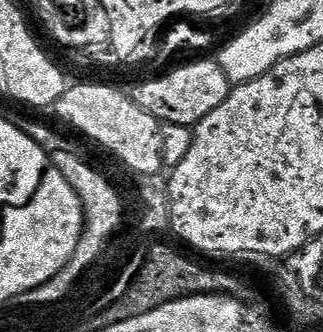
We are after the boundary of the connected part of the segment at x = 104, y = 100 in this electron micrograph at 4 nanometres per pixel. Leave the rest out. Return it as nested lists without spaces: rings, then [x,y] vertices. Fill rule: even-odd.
[[[80,83],[77,87],[69,86],[63,97],[55,103],[54,111],[57,111],[72,127],[77,127],[88,139],[93,139],[100,147],[105,147],[112,155],[117,155],[132,171],[137,171],[140,177],[159,175],[165,170],[162,153],[162,137],[160,120],[150,113],[146,113],[136,104],[131,94],[115,91],[104,83]]]

